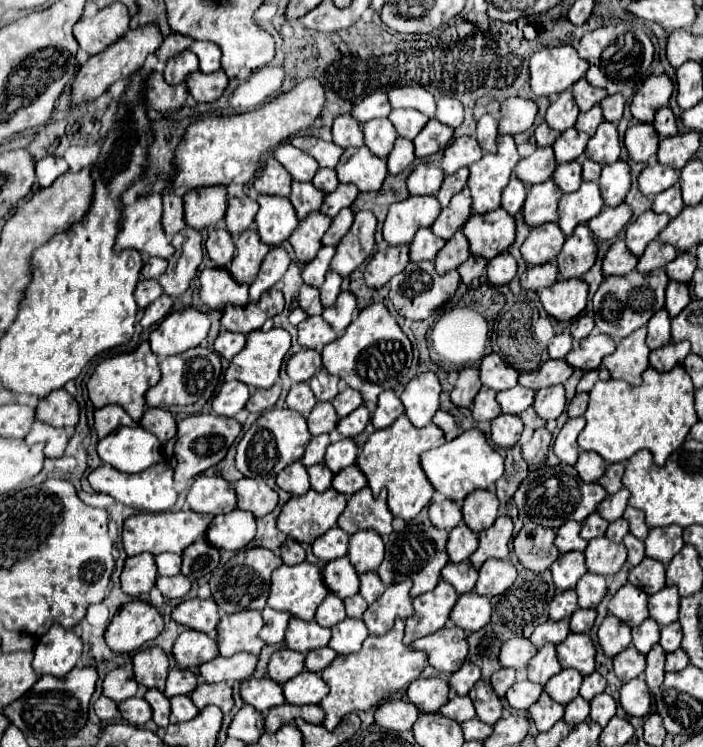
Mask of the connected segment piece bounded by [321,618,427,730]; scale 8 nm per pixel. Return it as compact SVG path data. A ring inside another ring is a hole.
M395 620L395 626L383 634L383 636L367 636L363 642L363 648L355 654L341 654L323 670L323 680L331 688L331 692L321 700L321 706L325 710L323 726L327 730L335 730L335 726L341 722L345 714L369 710L381 702L385 702L391 694L399 692L403 686L411 684L419 674L423 672L427 664L427 654L411 650L411 646L405 646L403 640L403 620Z

